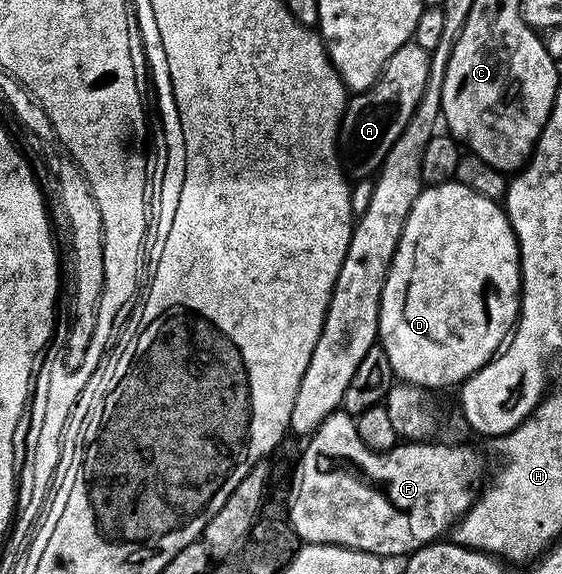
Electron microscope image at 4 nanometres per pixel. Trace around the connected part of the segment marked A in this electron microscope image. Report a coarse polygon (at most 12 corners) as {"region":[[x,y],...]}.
{"region":[[411,40],[346,101],[350,179],[372,179],[427,88],[430,51]]}

